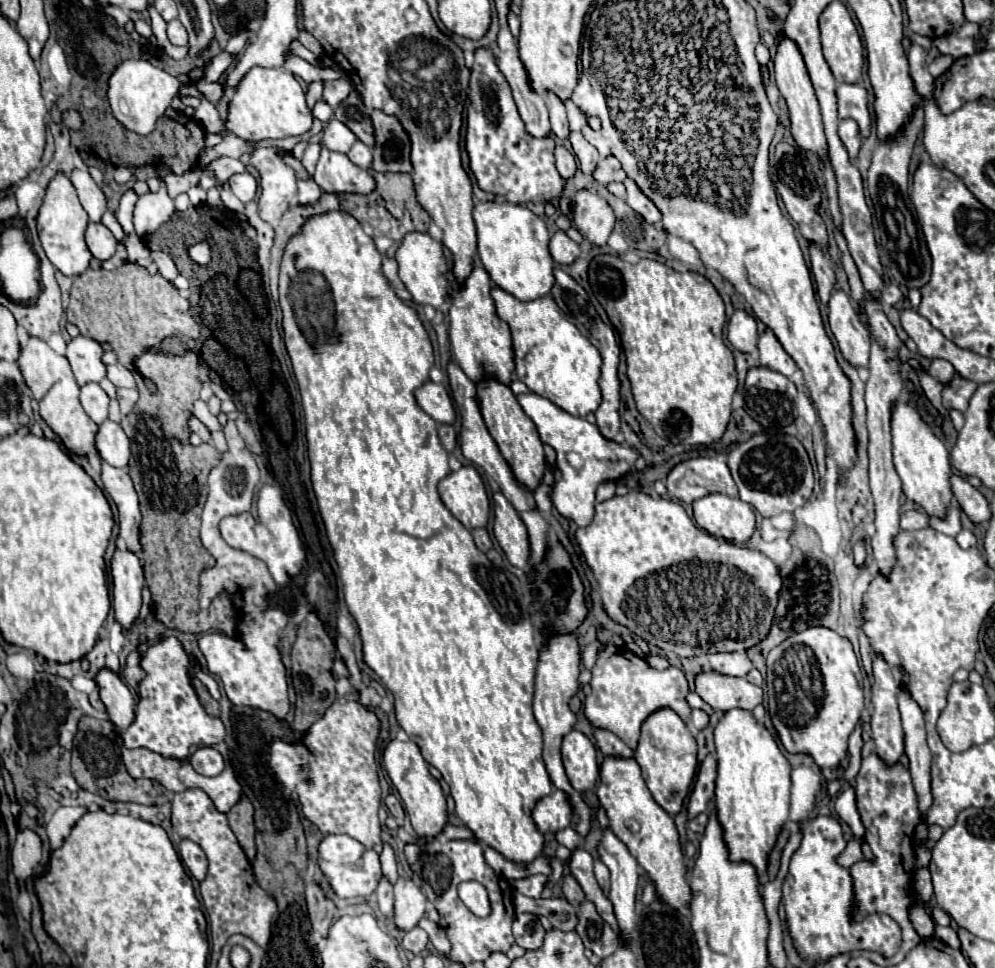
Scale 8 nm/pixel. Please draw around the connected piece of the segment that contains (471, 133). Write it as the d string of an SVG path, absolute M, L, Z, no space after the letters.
M490 46L474 50L474 64L470 76L470 106L466 112L464 146L470 158L470 170L484 192L492 192L512 204L548 202L558 198L566 180L554 166L554 136L534 138L526 132L518 108L514 104L510 84L498 72L496 56Z

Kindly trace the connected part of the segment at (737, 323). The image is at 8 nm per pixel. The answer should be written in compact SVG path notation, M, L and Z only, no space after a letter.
M736 310L728 322L728 340L736 350L750 354L756 360L756 366L760 365L758 338L757 320L754 320L754 316L744 310Z

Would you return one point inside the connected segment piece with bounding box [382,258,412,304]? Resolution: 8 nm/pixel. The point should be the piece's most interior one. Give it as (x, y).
(389, 267)

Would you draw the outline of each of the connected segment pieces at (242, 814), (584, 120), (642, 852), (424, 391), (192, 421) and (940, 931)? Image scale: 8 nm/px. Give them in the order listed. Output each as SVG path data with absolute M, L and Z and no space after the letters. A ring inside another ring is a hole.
M242 800L242 810L230 810L228 812L228 824L232 828L232 832L236 834L240 846L244 848L248 860L252 862L256 856L256 846L254 846L254 810L248 810L250 804L246 800Z
M566 100L566 110L568 110L568 120L570 120L570 128L582 128L582 126L590 126L594 130L600 128L600 120L598 116L586 116L572 100Z
M606 756L600 766L600 786L596 790L600 806L606 810L612 832L626 844L628 852L636 858L636 862L646 870L648 878L656 884L658 896L668 902L672 908L684 908L690 904L692 892L686 882L684 854L680 850L680 836L674 826L672 816L656 804L652 798L636 758L618 758ZM626 820L636 820L640 824L638 832L630 832L626 828Z
M434 382L422 384L416 390L416 400L420 408L438 424L454 424L456 412L454 412L450 394L442 384L434 384Z
M190 416L188 418L188 426L190 426L190 430L194 432L194 434L198 434L200 438L202 438L202 442L210 442L210 430L196 418L196 416Z
M935 926L934 936L954 949L960 949L961 943L958 934L951 926Z

